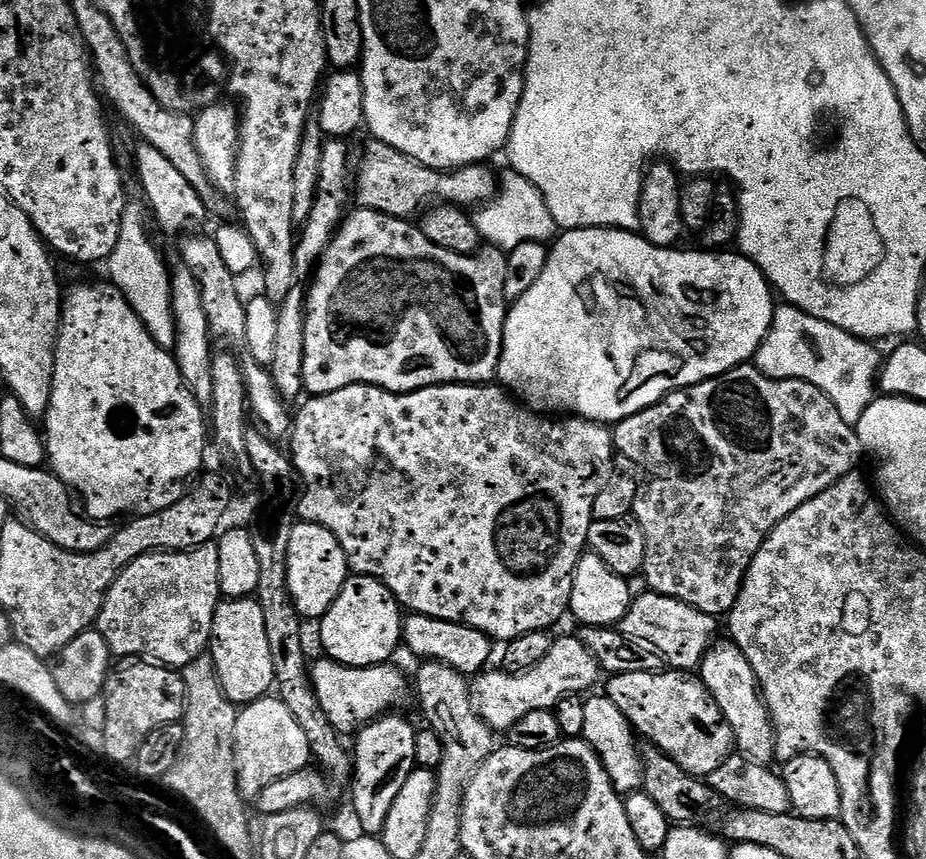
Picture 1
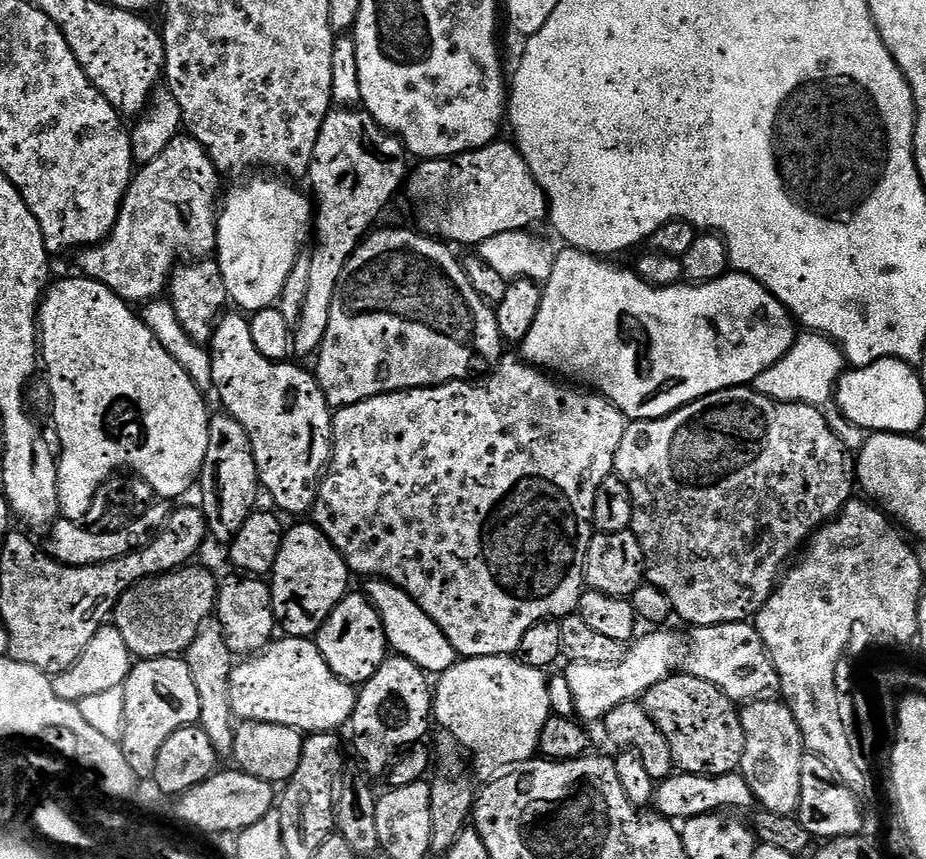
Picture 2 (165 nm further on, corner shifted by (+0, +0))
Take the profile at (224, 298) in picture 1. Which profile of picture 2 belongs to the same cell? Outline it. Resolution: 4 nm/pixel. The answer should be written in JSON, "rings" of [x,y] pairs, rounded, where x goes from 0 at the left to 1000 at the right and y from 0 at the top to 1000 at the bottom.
{"rings":[[[251,361],[239,368],[233,377],[227,402],[229,416],[229,449],[232,460],[238,460],[237,473],[243,481],[253,485],[265,497],[270,510],[274,536],[278,539],[281,567],[294,576],[297,590],[303,597],[312,596],[315,603],[324,603],[336,597],[346,581],[346,562],[359,537],[359,485],[352,463],[346,453],[346,446],[336,432],[328,428],[310,428],[307,421],[283,417],[274,393],[270,389],[270,371],[258,362]]]}

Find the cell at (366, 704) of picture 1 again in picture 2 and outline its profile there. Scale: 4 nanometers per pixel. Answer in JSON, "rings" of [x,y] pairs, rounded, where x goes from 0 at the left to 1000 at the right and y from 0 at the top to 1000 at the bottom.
{"rings":[[[308,739],[307,745],[303,743],[295,744],[294,749],[285,756],[284,759],[271,765],[263,766],[252,776],[248,785],[248,822],[251,823],[251,832],[259,841],[292,841],[300,845],[313,845],[320,847],[326,854],[336,854],[338,852],[361,852],[366,853],[367,846],[375,844],[379,839],[382,827],[384,825],[386,802],[373,794],[369,789],[365,789],[361,785],[361,780],[356,780],[356,775],[352,775],[352,766],[348,766],[348,757],[341,751],[340,744],[330,740],[312,740]]]}

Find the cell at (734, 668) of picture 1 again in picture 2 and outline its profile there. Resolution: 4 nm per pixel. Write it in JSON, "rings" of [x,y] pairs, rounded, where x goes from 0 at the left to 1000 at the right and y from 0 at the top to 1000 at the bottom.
{"rings":[[[842,813],[814,815],[798,825],[801,850],[803,851],[803,877],[797,895],[806,906],[806,915],[810,915],[812,930],[826,945],[860,950],[864,943],[866,924],[866,887],[870,879],[866,850],[862,850],[862,841],[853,828],[850,818]]]}

